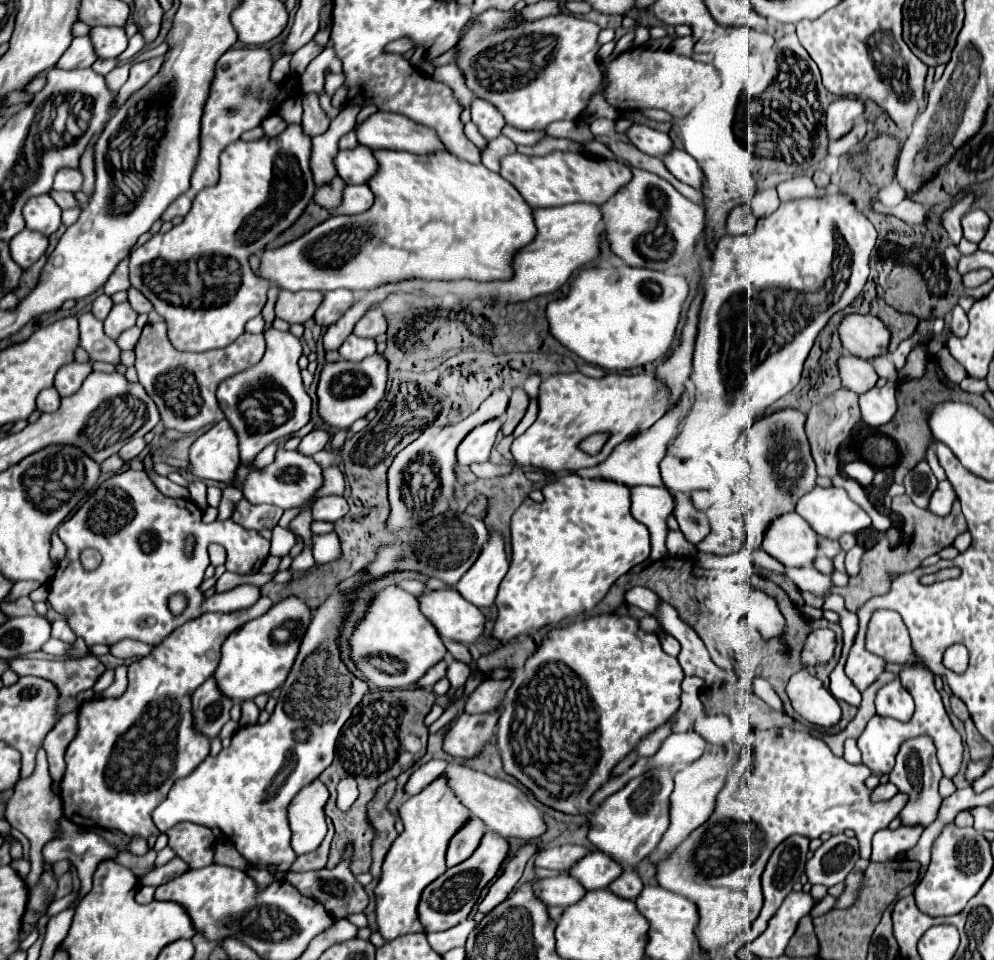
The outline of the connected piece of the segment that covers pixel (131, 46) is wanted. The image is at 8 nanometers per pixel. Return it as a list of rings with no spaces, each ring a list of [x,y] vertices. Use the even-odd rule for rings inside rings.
[[[140,31],[134,35],[134,37],[130,37],[130,43],[128,43],[128,49],[118,57],[118,59],[122,59],[122,61],[126,61],[126,59],[130,59],[130,57],[134,57],[140,49],[144,47],[144,37],[140,35]]]

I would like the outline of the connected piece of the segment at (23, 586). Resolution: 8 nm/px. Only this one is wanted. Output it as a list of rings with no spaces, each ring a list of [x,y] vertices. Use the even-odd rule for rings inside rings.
[[[20,581],[20,583],[16,583],[16,585],[12,585],[12,589],[10,589],[10,593],[4,597],[4,601],[6,603],[12,603],[12,601],[16,601],[18,597],[24,597],[24,595],[30,595],[34,589],[38,589],[40,587],[40,583],[36,583],[36,581]]]

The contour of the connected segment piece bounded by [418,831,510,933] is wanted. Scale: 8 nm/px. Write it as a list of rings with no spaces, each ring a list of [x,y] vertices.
[[[486,831],[484,839],[480,841],[480,847],[472,853],[472,857],[468,857],[464,863],[460,863],[456,867],[446,869],[444,875],[434,879],[422,891],[420,905],[418,905],[418,915],[420,915],[420,923],[422,923],[424,931],[426,933],[444,931],[444,929],[458,925],[464,917],[468,917],[468,913],[472,911],[474,903],[478,901],[482,889],[496,877],[500,865],[508,857],[508,851],[510,851],[508,839],[504,839],[492,831]]]

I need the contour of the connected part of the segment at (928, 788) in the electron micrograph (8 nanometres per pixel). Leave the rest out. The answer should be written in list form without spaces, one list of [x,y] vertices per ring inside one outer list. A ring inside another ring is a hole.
[[[908,739],[908,743],[900,747],[900,753],[896,755],[896,765],[888,777],[902,793],[908,793],[910,797],[910,803],[900,813],[902,825],[932,823],[936,819],[936,811],[942,801],[942,797],[938,795],[938,781],[942,779],[942,771],[936,759],[936,749],[932,739]]]

